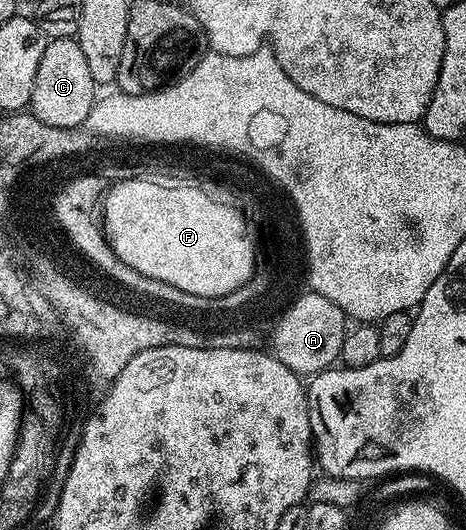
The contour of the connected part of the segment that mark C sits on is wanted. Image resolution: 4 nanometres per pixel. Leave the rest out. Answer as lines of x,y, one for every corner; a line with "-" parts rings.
76,38
48,40
39,61
39,73
35,73
35,87
31,89
28,110
32,115
43,125
81,127
98,98
99,85
91,77
87,57
83,57

